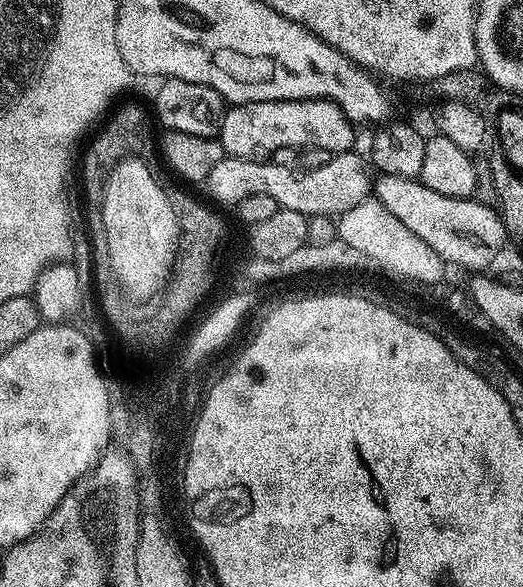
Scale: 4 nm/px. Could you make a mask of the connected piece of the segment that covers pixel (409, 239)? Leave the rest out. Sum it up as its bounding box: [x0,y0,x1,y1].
[337,196,448,281]

